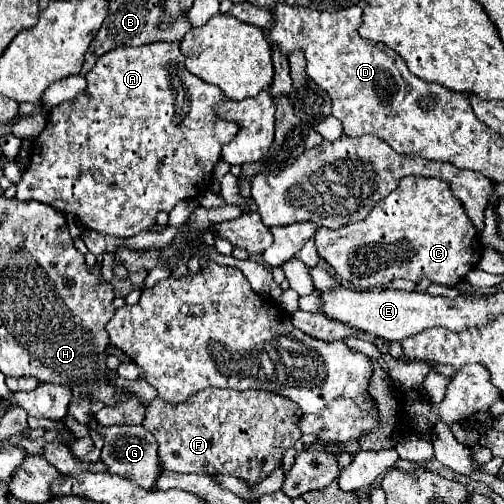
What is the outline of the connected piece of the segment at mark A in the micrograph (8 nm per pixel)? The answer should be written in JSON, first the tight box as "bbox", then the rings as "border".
{"bbox":[16,42,240,238],"border":[[[152,42],[140,48],[116,48],[110,50],[108,54],[100,56],[98,62],[94,64],[94,68],[88,72],[88,88],[76,96],[70,102],[64,102],[56,108],[52,108],[48,112],[48,124],[42,130],[42,134],[32,142],[30,148],[30,166],[26,168],[22,182],[16,186],[16,198],[18,200],[40,200],[44,204],[50,204],[54,208],[58,208],[60,212],[72,212],[82,220],[82,226],[86,230],[94,230],[100,234],[110,234],[110,236],[120,236],[120,238],[130,238],[136,236],[138,232],[144,230],[152,230],[152,226],[156,226],[156,216],[160,212],[170,212],[180,200],[186,198],[196,198],[210,189],[212,180],[212,168],[216,166],[216,162],[220,160],[220,150],[224,144],[232,142],[232,138],[236,136],[236,130],[240,130],[240,124],[218,118],[218,106],[224,104],[228,98],[224,96],[224,92],[220,92],[216,86],[210,86],[206,82],[202,82],[200,78],[192,76],[186,66],[184,66],[184,54],[180,50],[178,44],[168,44],[168,42]]]}

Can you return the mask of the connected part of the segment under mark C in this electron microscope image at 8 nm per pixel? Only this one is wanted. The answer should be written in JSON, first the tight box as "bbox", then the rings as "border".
{"bbox":[314,176,484,290],"border":[[[420,176],[402,178],[398,188],[380,200],[366,220],[340,230],[318,228],[314,242],[318,256],[358,290],[382,288],[396,278],[414,282],[428,278],[436,284],[456,286],[472,266],[478,266],[484,250],[472,220],[448,184]]]}

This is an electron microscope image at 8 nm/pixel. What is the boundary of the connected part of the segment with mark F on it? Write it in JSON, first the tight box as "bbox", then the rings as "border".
{"bbox":[142,388,302,484],"border":[[[206,388],[176,406],[156,398],[148,406],[142,426],[156,436],[166,470],[210,476],[230,474],[256,484],[280,468],[284,452],[300,440],[302,432],[296,424],[300,414],[298,404],[274,392]]]}

